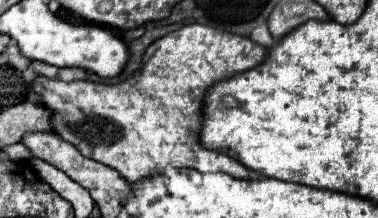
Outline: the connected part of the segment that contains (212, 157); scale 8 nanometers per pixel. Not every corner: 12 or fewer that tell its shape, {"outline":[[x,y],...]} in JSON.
{"outline":[[187,24],[125,82],[31,90],[51,132],[129,182],[175,168],[247,178],[199,148],[205,90],[263,62]]}

